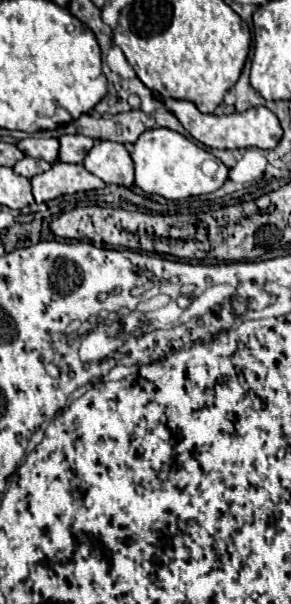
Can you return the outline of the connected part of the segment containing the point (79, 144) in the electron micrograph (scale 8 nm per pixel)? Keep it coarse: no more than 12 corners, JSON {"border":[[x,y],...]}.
{"border":[[62,135],[58,161],[82,163],[94,141],[84,135]]}

